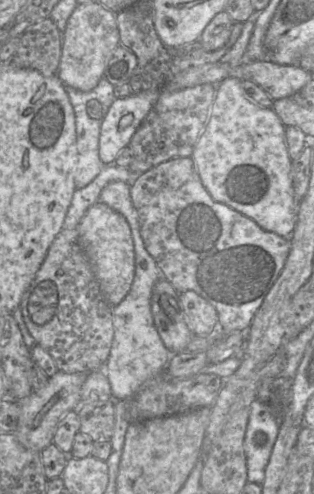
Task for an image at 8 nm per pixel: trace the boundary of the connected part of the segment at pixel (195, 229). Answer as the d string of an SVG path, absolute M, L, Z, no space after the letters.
M176 157L160 163L142 173L128 184L130 184L132 204L138 213L140 233L144 247L156 262L163 278L165 278L178 293L192 290L211 303L218 313L219 323L225 332L230 333L232 331L247 331L254 315L285 265L290 251L289 238L283 238L275 233L264 231L252 219L244 216L225 204L213 200L203 186L191 157Z

